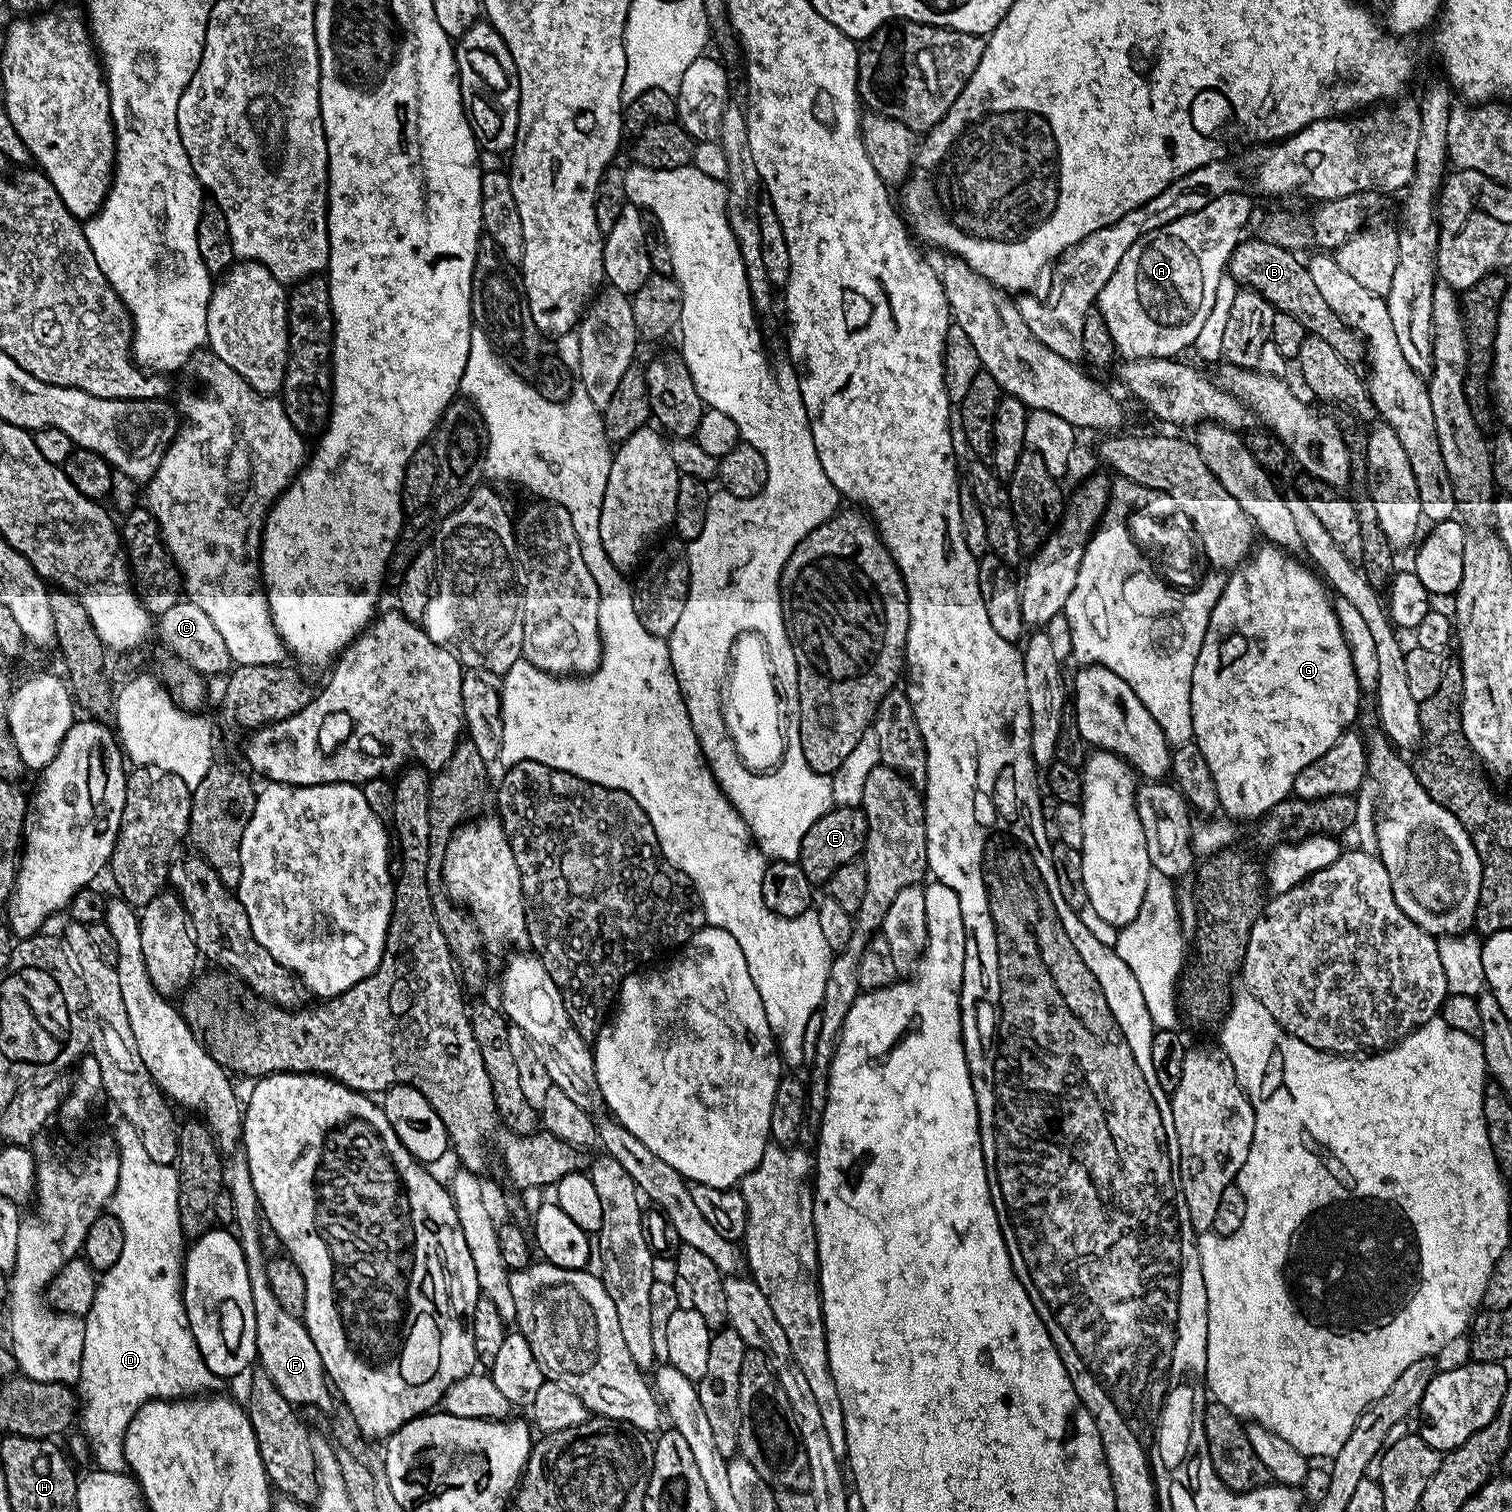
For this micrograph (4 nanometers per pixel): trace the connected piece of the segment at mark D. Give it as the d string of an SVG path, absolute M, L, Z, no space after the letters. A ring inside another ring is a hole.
M120 1122L117 1123L114 1139L116 1149L120 1155L120 1165L118 1166L118 1184L110 1201L110 1211L118 1222L122 1222L122 1255L119 1256L118 1262L110 1266L99 1277L94 1294L94 1306L89 1310L88 1315L83 1317L84 1341L82 1342L82 1362L80 1363L80 1378L78 1381L78 1396L82 1403L78 1408L78 1428L84 1431L84 1436L88 1439L88 1448L92 1451L92 1456L96 1459L95 1467L102 1471L119 1472L125 1467L124 1463L124 1435L134 1418L134 1414L143 1404L149 1400L178 1400L181 1398L196 1398L209 1390L216 1390L219 1384L222 1384L221 1377L216 1376L206 1366L198 1346L194 1342L194 1334L188 1329L188 1319L184 1309L184 1294L182 1291L182 1259L186 1252L182 1245L186 1237L180 1231L180 1219L178 1218L178 1182L180 1173L171 1164L159 1164L150 1159L150 1154L142 1147L142 1138L138 1138L138 1130L134 1126Z

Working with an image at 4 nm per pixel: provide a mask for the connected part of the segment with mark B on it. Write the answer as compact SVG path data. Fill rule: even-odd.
M1255 238L1256 240L1241 239L1235 250L1230 254L1226 272L1237 285L1250 291L1256 291L1273 305L1277 312L1288 312L1298 322L1302 322L1305 333L1322 338L1322 342L1330 342L1334 346L1338 358L1353 366L1365 363L1366 349L1355 332L1342 322L1330 306L1326 306L1326 298L1314 286L1314 278L1310 278L1307 263L1299 260L1297 253L1290 248L1278 246L1273 240Z

